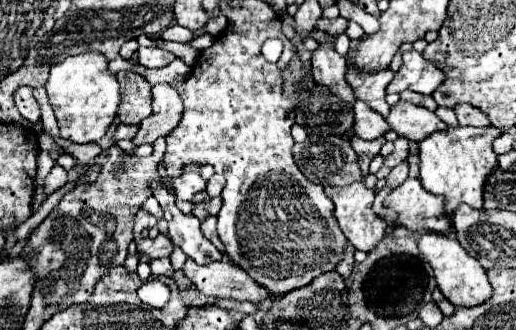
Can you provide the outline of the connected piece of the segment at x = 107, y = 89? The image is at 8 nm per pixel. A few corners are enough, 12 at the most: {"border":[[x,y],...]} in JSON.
{"border":[[97,50],[67,56],[45,88],[61,138],[101,140],[121,104]]}

